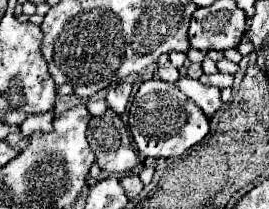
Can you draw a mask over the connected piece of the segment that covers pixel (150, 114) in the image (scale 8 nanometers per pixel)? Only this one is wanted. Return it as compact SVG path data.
M149 79L139 87L131 103L129 129L133 135L135 147L141 155L167 159L167 157L179 157L189 147L199 143L209 133L209 119L173 83Z

